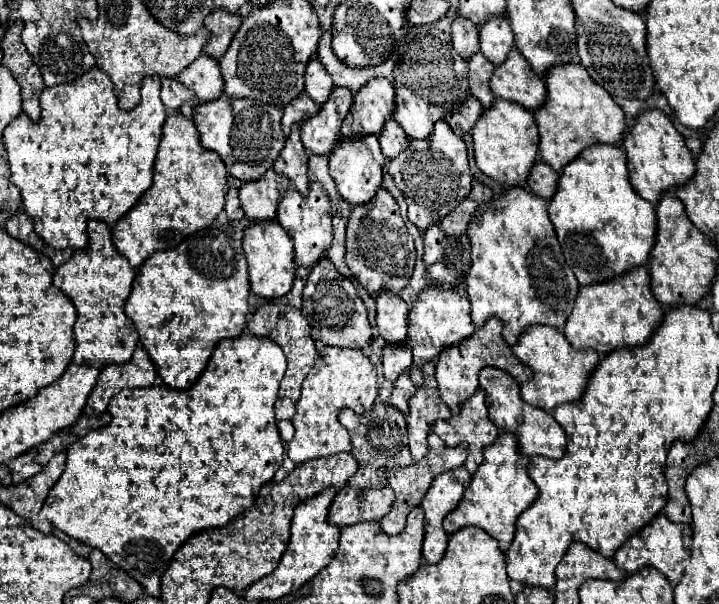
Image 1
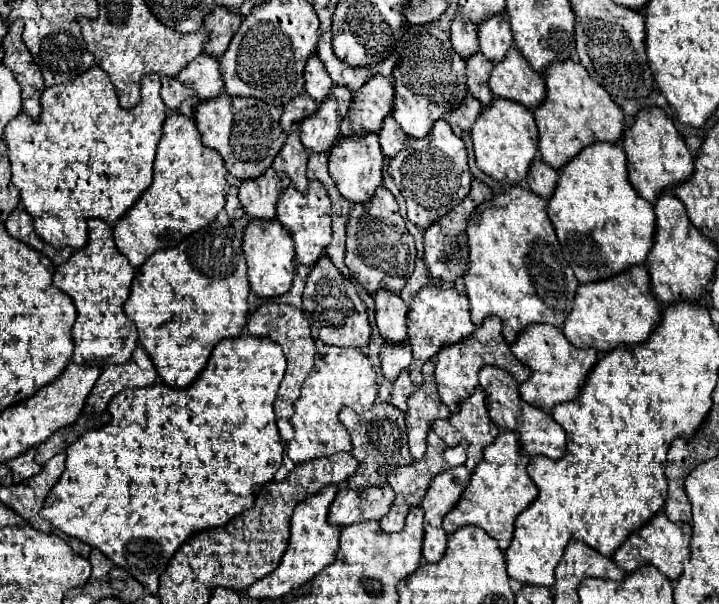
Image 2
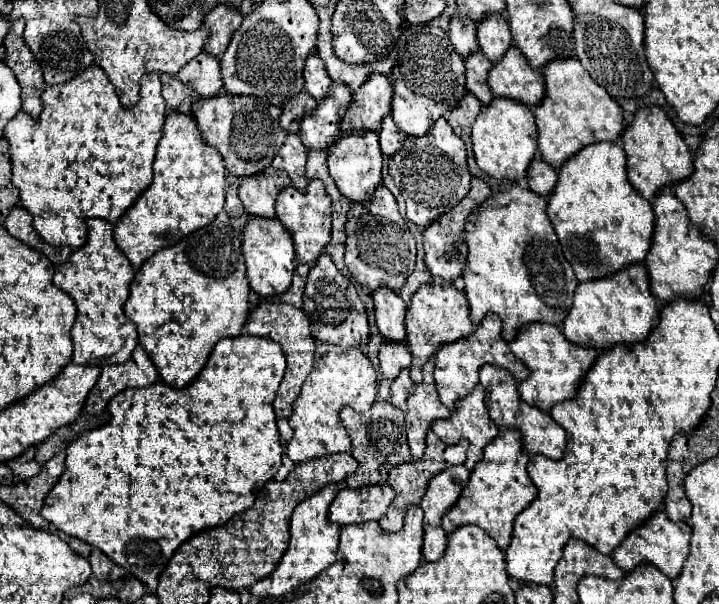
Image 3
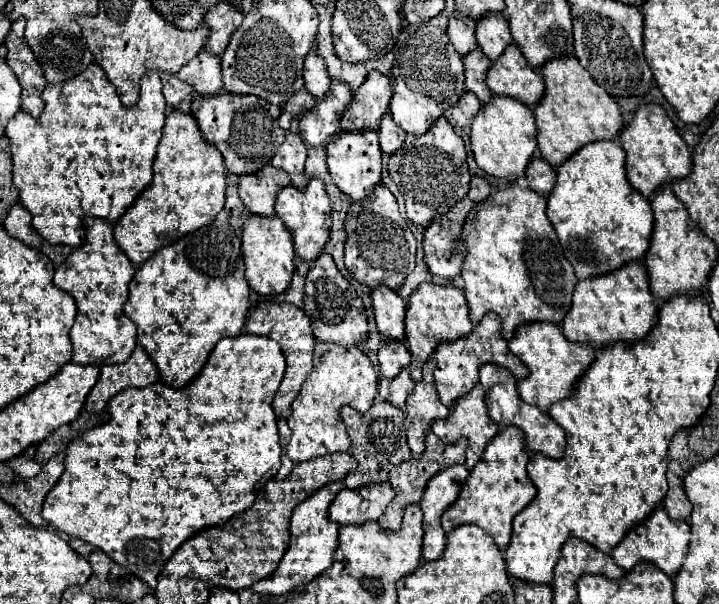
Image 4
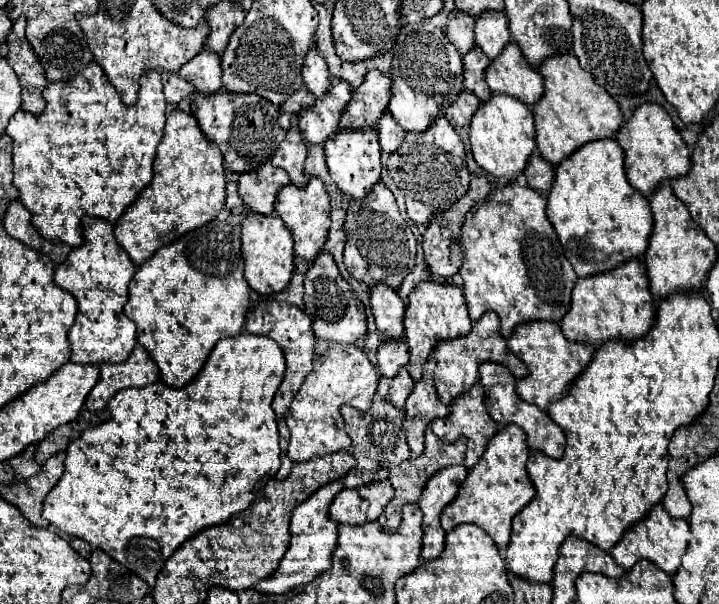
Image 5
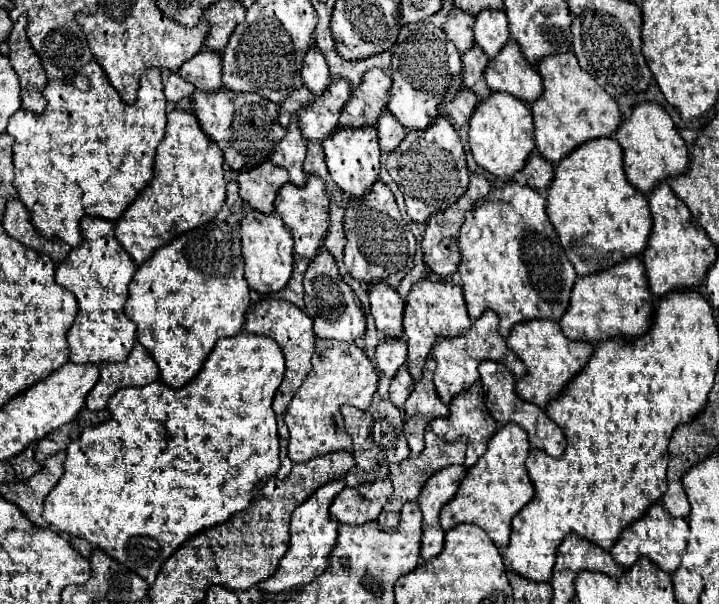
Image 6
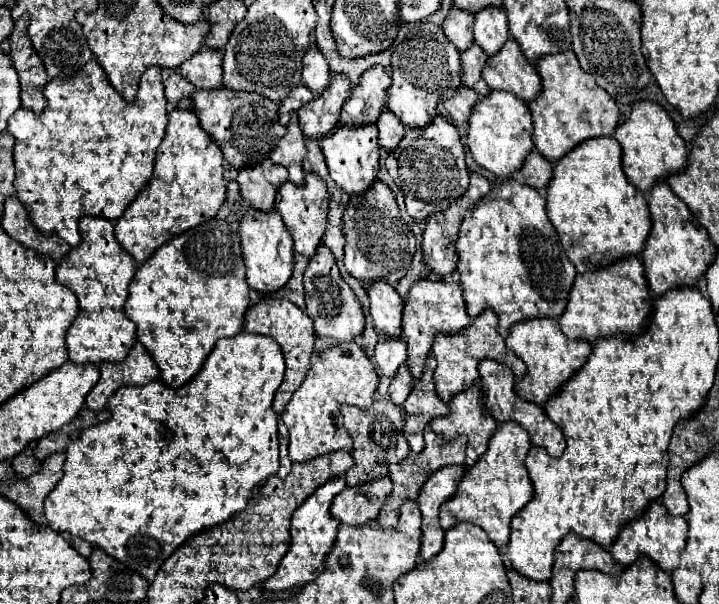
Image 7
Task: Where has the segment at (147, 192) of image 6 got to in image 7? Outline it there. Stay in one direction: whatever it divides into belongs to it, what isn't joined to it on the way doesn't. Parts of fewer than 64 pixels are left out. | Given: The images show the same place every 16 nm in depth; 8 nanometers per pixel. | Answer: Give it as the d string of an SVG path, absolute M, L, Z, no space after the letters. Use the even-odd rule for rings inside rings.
M176 108L168 114L166 136L158 146L150 184L114 222L116 240L138 264L142 264L168 240L212 220L224 200L224 158L218 144L206 136L194 112Z

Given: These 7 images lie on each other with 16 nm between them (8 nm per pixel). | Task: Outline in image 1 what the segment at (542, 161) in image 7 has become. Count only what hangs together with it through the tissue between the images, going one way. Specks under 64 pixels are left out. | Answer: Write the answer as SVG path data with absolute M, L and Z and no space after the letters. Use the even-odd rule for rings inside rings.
M536 162L536 168L532 168L532 176L528 178L528 188L544 198L544 200L552 200L556 188L558 188L558 172L552 170L550 166L546 166L544 162Z

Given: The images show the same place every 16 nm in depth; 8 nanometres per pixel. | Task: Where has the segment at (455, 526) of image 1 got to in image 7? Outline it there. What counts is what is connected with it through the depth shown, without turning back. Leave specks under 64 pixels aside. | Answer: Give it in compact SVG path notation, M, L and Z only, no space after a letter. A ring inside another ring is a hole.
M516 422L502 424L488 442L488 450L478 458L474 466L466 468L464 480L460 482L456 496L448 500L444 508L440 508L442 528L450 530L460 522L476 524L490 536L490 540L498 546L498 550L506 550L510 538L510 520L534 496L534 486L524 466L528 448L530 448L530 438L526 430L522 430Z

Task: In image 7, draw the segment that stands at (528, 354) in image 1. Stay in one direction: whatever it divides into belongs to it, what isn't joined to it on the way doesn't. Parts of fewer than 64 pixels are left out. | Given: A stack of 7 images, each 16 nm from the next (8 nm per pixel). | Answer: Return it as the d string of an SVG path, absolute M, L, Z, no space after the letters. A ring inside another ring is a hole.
M534 318L514 324L506 344L528 368L526 376L516 382L516 394L538 406L544 406L552 396L556 396L564 386L564 380L568 382L586 364L592 352L592 344L588 340L572 340L564 336L558 322L552 318Z

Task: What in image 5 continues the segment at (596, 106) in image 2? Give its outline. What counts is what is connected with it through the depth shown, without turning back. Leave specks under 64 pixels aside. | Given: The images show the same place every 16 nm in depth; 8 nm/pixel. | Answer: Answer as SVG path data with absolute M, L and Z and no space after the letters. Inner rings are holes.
M574 54L552 56L544 60L538 70L544 76L544 96L532 106L532 112L536 120L536 144L544 160L558 166L582 144L616 136L622 126L622 112L618 104L586 70L580 68Z

